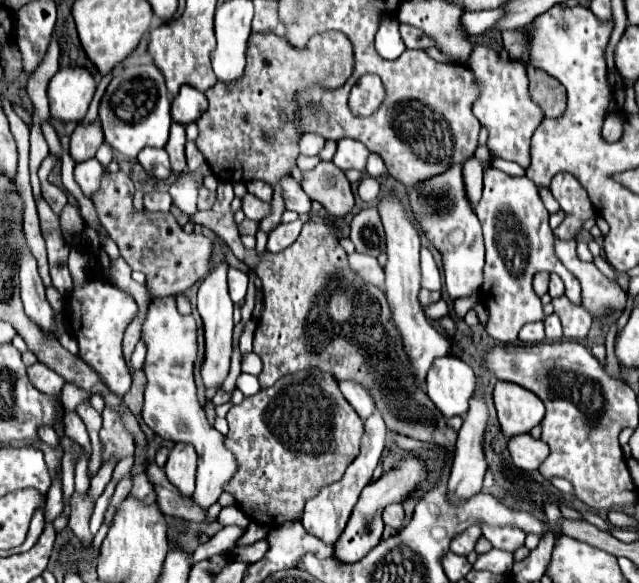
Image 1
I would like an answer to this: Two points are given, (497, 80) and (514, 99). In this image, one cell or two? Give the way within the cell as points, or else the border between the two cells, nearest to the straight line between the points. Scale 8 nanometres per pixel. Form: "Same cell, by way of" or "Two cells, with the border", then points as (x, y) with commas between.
Same cell, by way of (497, 98)

